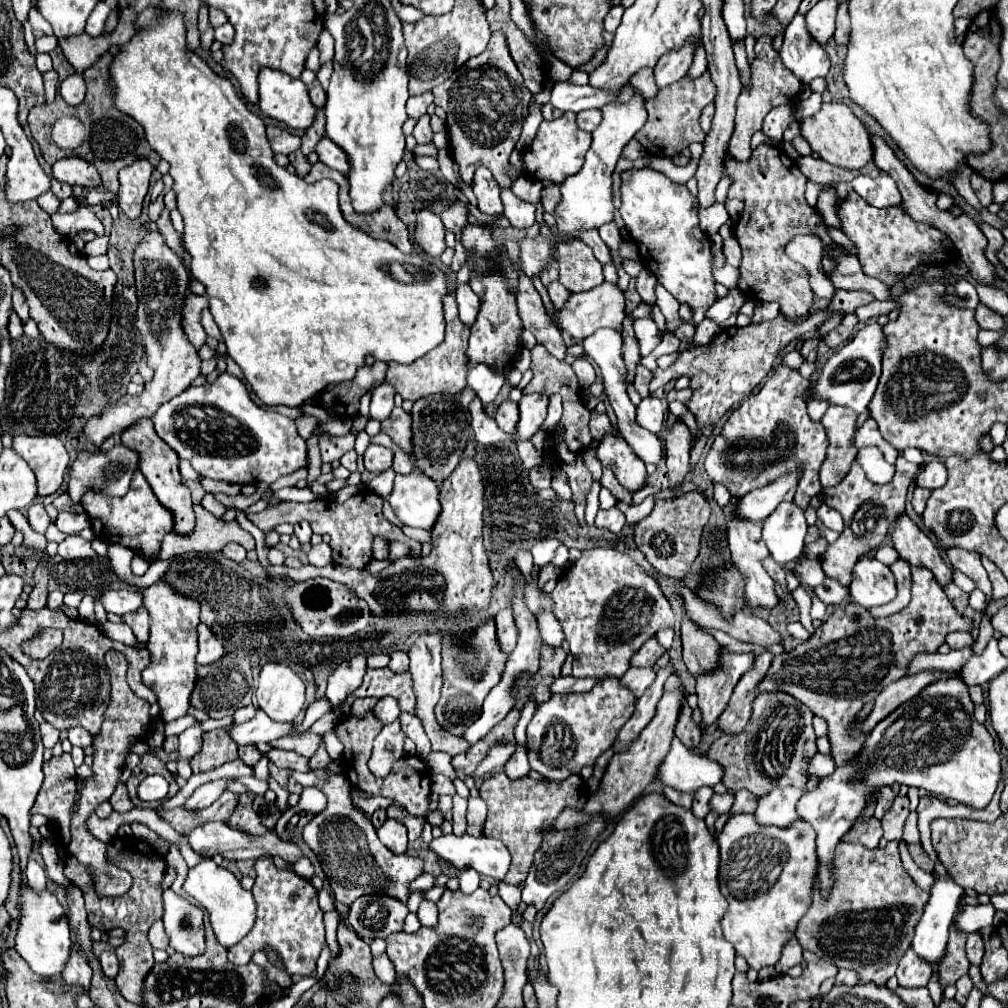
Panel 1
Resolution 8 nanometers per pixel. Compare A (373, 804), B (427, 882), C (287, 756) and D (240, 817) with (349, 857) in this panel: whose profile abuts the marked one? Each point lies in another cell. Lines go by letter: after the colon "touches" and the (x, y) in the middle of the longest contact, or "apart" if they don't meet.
A: touches (358, 807)
B: touches (413, 880)
C: touches (299, 771)
D: apart

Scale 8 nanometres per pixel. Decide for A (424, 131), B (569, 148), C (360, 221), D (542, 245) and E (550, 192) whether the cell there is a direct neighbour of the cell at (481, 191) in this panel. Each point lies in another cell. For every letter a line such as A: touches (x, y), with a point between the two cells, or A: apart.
A: apart
B: apart
C: apart
D: apart
E: apart

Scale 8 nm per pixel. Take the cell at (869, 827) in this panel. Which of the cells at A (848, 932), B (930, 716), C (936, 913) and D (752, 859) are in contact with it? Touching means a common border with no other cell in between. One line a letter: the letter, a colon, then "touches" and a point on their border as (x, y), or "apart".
A: touches (860, 843)
B: touches (848, 830)
C: apart
D: apart

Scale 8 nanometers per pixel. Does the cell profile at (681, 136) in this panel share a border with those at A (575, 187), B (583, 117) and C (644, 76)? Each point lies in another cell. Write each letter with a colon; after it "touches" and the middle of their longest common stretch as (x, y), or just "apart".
A: touches (645, 119)
B: apart
C: touches (653, 95)

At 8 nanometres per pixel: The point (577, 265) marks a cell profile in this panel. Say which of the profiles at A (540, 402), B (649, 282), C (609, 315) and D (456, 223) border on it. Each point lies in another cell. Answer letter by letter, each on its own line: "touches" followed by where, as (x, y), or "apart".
A: apart
B: apart
C: touches (588, 289)
D: apart

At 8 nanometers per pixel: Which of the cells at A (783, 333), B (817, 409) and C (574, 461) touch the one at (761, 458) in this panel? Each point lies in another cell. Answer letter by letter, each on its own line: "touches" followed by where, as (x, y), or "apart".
A: touches (753, 391)
B: touches (808, 414)
C: apart

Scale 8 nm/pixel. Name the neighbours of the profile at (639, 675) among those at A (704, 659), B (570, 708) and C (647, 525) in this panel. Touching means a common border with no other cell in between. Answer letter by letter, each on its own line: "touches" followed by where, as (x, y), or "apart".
A: apart
B: touches (627, 689)
C: apart

